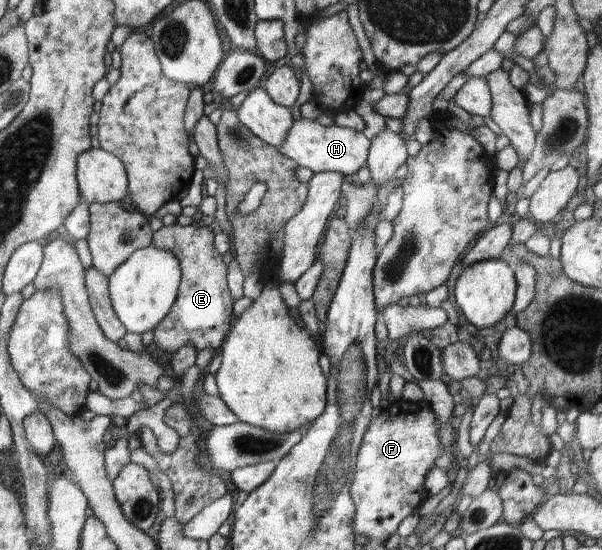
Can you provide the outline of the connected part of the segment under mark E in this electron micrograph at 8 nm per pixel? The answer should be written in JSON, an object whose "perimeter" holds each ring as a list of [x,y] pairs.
{"perimeter":[[[168,225],[155,231],[152,246],[172,252],[180,262],[181,278],[177,298],[167,316],[153,329],[153,346],[167,352],[179,350],[187,343],[197,351],[213,348],[218,351],[229,334],[235,316],[227,276],[227,265],[214,247],[215,231],[193,225]]]}

